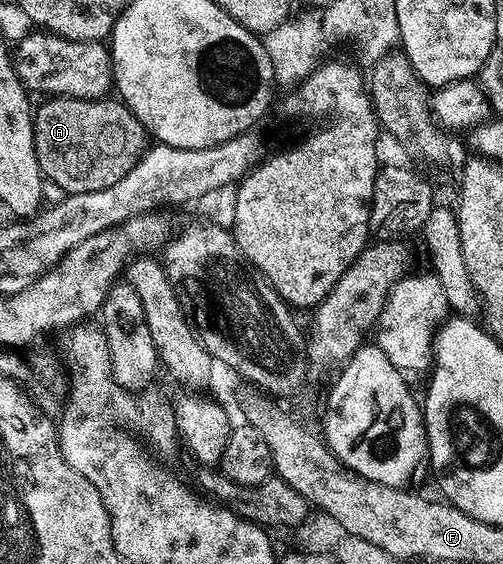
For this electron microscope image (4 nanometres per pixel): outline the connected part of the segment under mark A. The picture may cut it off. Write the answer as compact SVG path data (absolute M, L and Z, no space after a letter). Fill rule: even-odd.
M53 96L33 116L33 143L42 175L59 184L66 195L111 188L141 159L146 149L145 126L120 100L90 100Z

